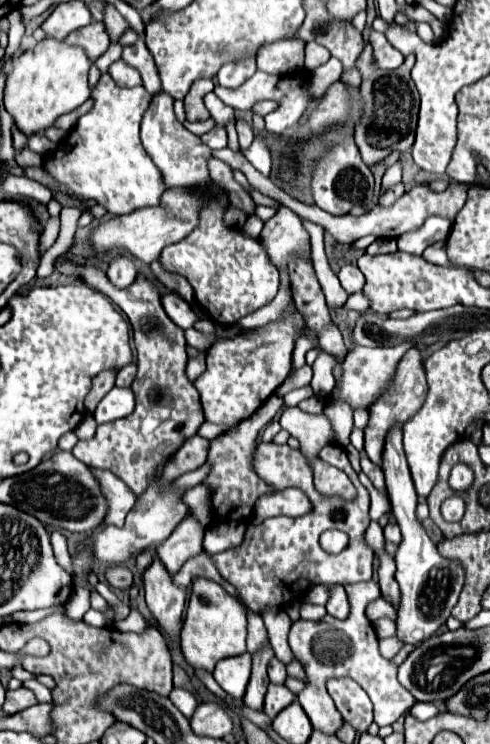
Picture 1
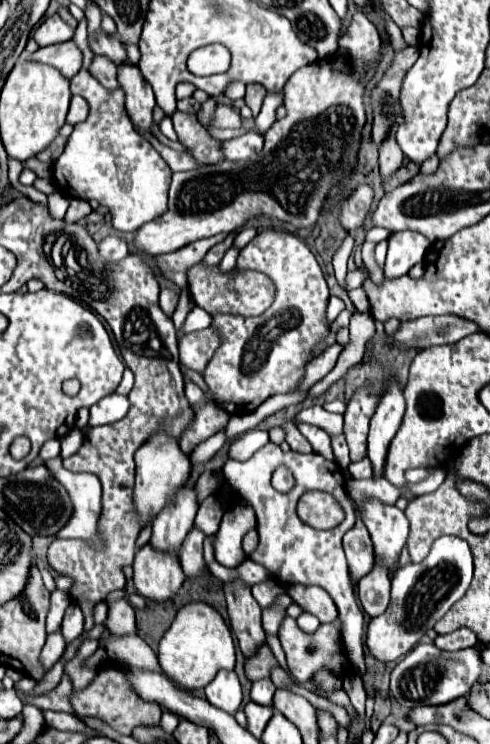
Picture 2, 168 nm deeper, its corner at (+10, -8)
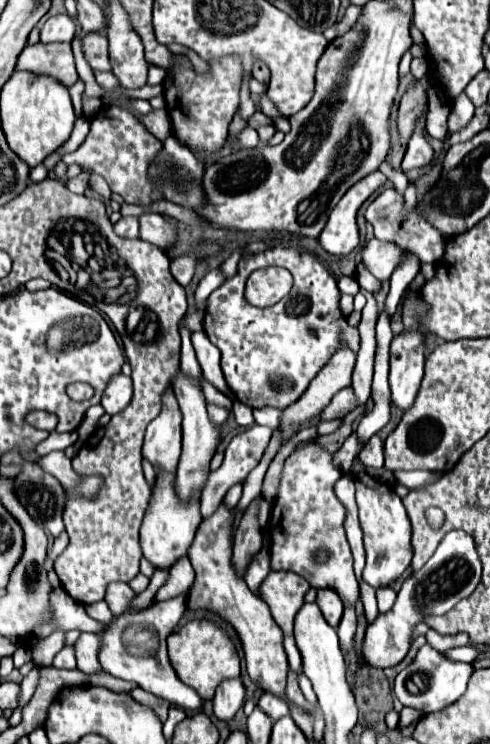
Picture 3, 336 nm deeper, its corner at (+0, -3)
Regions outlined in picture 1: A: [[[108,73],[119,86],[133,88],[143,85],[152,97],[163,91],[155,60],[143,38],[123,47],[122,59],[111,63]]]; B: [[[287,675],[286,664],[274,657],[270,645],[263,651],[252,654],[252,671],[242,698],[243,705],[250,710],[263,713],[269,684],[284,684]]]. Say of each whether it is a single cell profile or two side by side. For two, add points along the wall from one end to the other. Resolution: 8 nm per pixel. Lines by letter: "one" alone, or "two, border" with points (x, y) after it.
A: two, border (122, 59), (138, 71), (142, 84)
B: two, border (273, 656), (267, 664), (267, 679), (270, 682)

